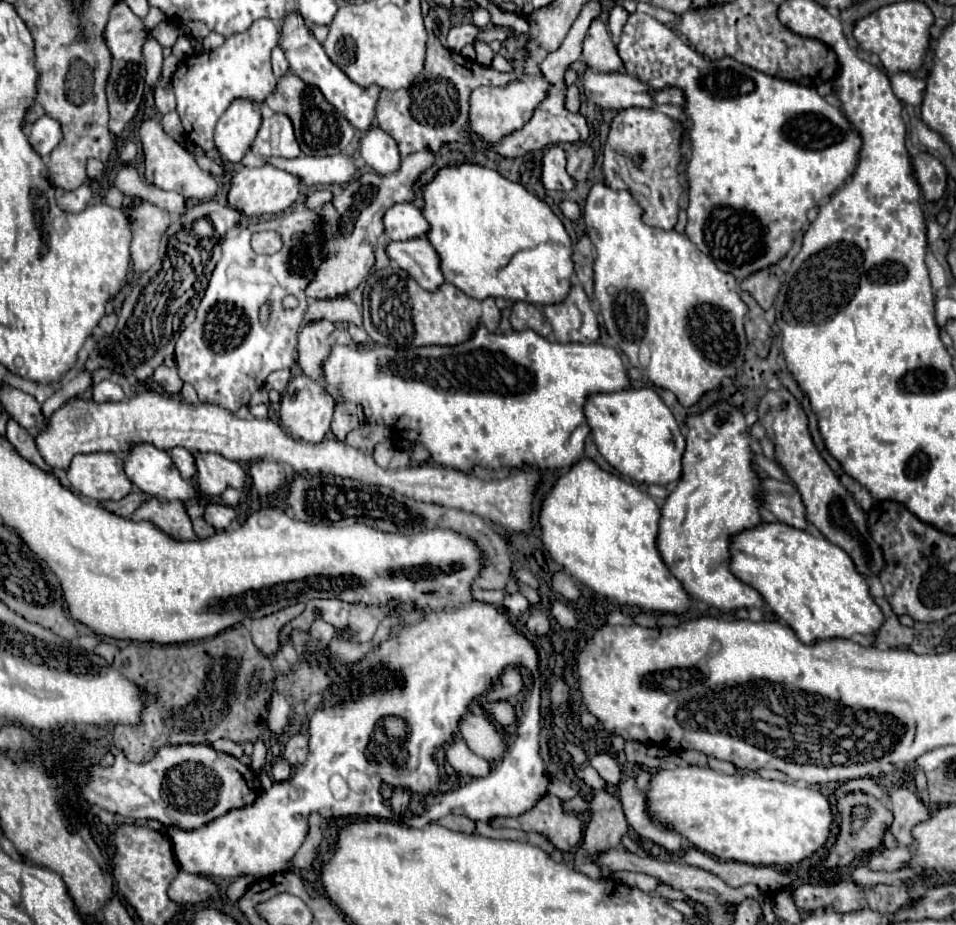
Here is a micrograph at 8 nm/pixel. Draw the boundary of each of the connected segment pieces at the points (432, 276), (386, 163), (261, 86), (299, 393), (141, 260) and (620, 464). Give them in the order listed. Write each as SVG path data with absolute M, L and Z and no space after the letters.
M423 239L423 241L391 241L387 247L387 253L425 291L437 291L445 283L439 255L427 239Z
M373 125L361 139L361 157L379 175L393 175L401 167L401 155L397 143L389 133L383 133Z
M259 19L247 33L227 37L221 47L201 55L191 55L177 65L171 79L177 113L183 123L185 137L199 145L209 157L213 157L213 131L219 117L235 99L247 99L263 105L275 91L277 77L271 71L271 51L279 43L279 31L271 19Z
M307 375L293 377L287 389L281 393L281 425L291 435L309 443L319 443L329 435L333 409L335 409L335 399L317 381L313 381Z
M139 199L129 213L131 223L131 261L137 275L145 273L155 261L159 251L161 235L173 223L167 209L161 209L145 199Z
M627 389L619 393L591 395L585 405L585 415L599 453L619 473L637 483L661 487L669 487L681 479L685 437L655 389Z

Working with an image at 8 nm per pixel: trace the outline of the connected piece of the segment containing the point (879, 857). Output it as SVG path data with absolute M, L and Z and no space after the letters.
M897 847L897 849L883 849L883 851L873 851L869 855L869 863L867 867L871 871L897 871L901 869L909 859L911 859L911 851L913 849L903 849L903 847Z

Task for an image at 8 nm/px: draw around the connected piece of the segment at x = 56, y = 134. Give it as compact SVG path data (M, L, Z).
M43 115L43 117L39 117L39 119L31 125L27 137L29 137L31 147L33 147L41 157L47 157L47 155L55 149L55 145L59 145L63 133L61 133L61 125L59 125L55 119Z

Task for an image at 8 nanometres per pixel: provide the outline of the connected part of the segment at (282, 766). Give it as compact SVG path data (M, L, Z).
M279 759L273 767L273 779L275 781L285 781L285 779L289 779L289 775L291 775L291 765L287 761Z

